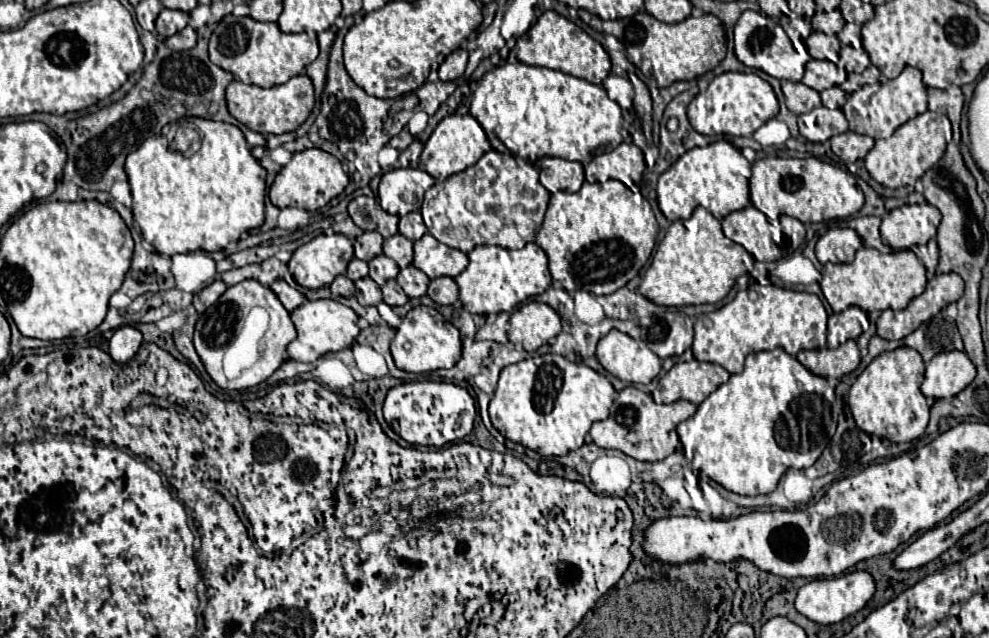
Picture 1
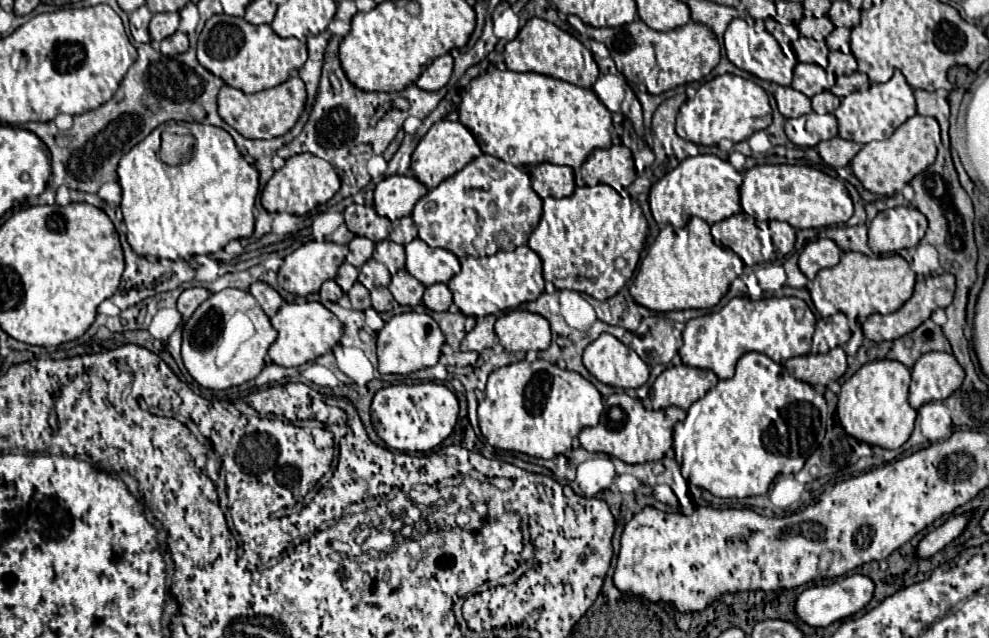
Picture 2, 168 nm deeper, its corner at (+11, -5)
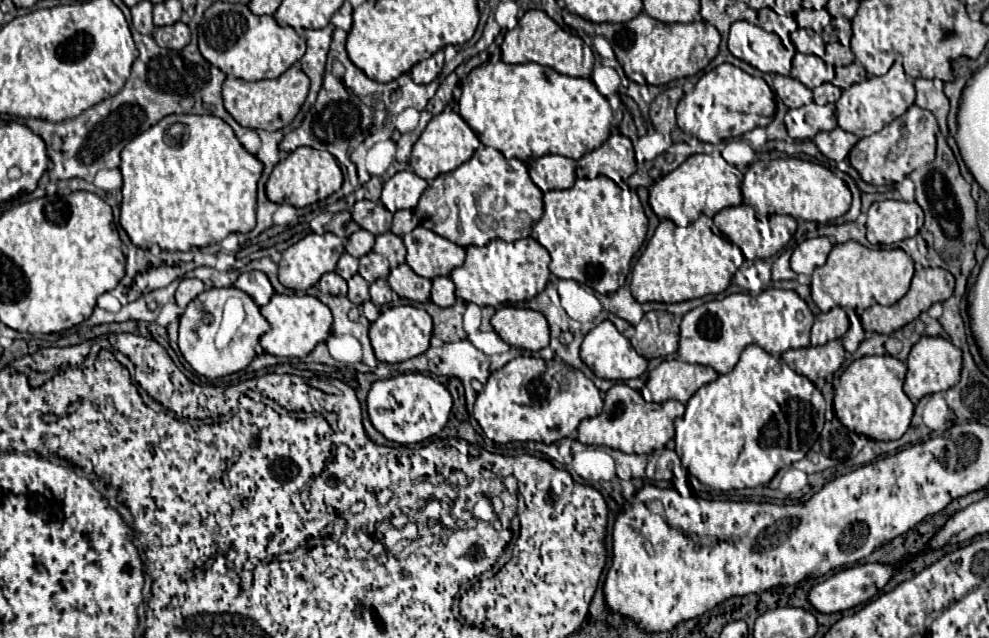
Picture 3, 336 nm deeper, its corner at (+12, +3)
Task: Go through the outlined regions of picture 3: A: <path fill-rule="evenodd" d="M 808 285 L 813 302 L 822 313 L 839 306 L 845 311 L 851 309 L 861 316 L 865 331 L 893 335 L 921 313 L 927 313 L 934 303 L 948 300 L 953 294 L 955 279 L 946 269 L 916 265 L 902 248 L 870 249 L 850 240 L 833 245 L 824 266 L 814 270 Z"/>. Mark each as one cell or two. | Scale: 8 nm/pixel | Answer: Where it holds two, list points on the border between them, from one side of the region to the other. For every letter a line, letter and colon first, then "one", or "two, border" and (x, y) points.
A: two, border (917, 265), (909, 288), (901, 297), (890, 305), (870, 305), (861, 315)

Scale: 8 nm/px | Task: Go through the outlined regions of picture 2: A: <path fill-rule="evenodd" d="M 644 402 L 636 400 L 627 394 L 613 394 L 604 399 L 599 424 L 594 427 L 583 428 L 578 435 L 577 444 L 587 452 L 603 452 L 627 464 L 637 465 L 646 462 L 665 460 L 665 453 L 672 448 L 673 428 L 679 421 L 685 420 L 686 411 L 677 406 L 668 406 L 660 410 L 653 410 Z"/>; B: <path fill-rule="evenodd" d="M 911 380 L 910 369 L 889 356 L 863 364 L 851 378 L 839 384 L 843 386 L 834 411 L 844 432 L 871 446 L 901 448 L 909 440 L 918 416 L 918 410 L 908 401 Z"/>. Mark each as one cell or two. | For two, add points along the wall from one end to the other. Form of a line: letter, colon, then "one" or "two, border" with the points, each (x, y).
A: one
B: one

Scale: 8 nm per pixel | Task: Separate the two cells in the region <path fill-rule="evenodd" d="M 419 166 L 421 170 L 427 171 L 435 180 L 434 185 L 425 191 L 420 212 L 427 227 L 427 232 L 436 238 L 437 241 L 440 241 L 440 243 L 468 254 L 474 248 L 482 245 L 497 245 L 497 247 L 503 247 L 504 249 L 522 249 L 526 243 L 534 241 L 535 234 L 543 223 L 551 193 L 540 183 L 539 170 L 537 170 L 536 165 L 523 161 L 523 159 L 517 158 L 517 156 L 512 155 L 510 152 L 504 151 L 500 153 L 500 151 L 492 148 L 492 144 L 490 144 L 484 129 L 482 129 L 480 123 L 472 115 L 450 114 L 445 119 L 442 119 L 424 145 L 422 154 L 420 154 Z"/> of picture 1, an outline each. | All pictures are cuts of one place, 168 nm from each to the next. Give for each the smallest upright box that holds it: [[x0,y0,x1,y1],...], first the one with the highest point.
[[419,114,492,181],[420,148,551,254]]

